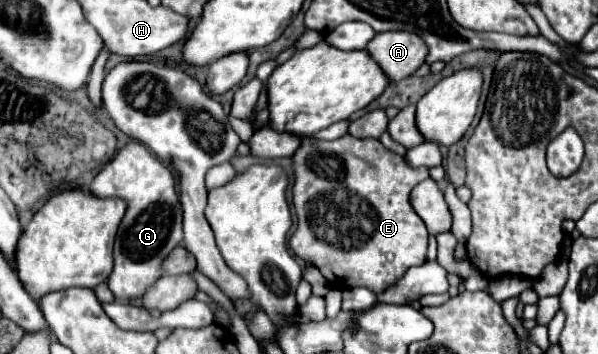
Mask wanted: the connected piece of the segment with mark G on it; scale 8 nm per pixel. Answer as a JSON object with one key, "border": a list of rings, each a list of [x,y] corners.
{"border":[[[129,143],[95,175],[89,191],[97,197],[119,197],[127,203],[127,211],[119,225],[119,241],[115,241],[115,267],[107,285],[121,301],[143,295],[147,287],[161,277],[161,261],[183,241],[181,203],[175,193],[175,177],[171,169],[145,145]]]}

